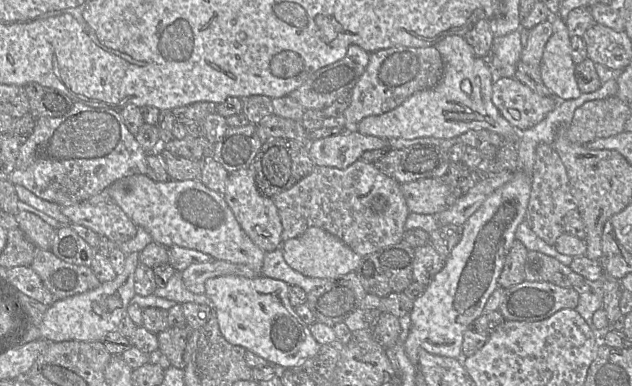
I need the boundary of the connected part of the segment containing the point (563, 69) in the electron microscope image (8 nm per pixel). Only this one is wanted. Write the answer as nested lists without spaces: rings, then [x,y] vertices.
[[[552,16],[553,33],[545,45],[539,65],[543,83],[558,101],[581,96],[575,78],[575,64],[571,55],[571,37],[561,17]]]

